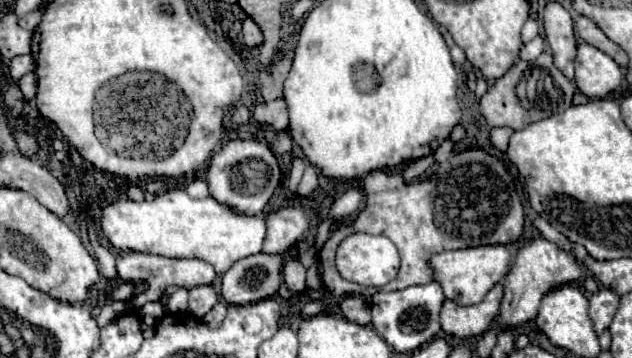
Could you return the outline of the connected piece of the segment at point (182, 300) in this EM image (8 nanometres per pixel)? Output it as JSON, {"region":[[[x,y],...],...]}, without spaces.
{"region":[[[178,289],[172,293],[164,305],[164,313],[186,313],[188,311],[188,291]]]}

